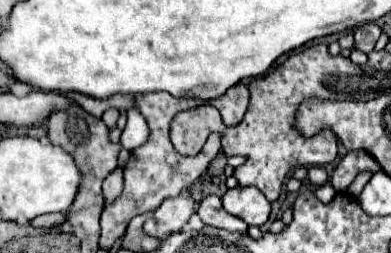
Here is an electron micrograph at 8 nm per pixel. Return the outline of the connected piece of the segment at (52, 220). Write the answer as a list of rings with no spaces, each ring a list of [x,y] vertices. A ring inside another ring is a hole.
[[[48,213],[48,215],[40,215],[32,221],[34,227],[58,227],[66,221],[66,213]]]

